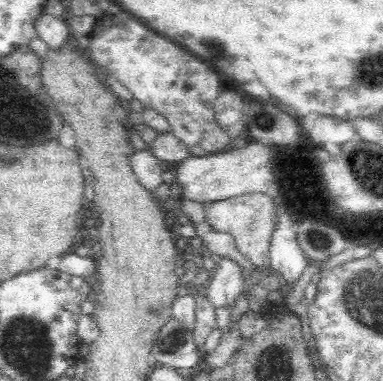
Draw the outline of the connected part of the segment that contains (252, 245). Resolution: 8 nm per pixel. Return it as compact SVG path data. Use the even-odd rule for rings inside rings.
M261 192L241 194L228 200L206 203L204 210L206 211L205 221L216 232L225 232L234 237L236 249L248 260L250 267L270 267L269 248L277 223L272 197Z

